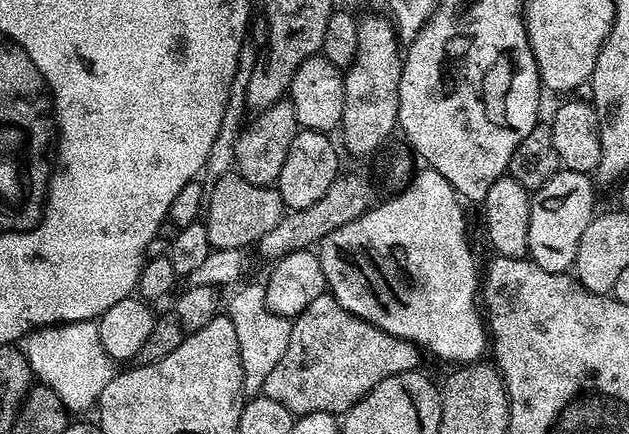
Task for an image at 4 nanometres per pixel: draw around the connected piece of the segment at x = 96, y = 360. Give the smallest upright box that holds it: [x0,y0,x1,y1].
[21,322,117,412]

